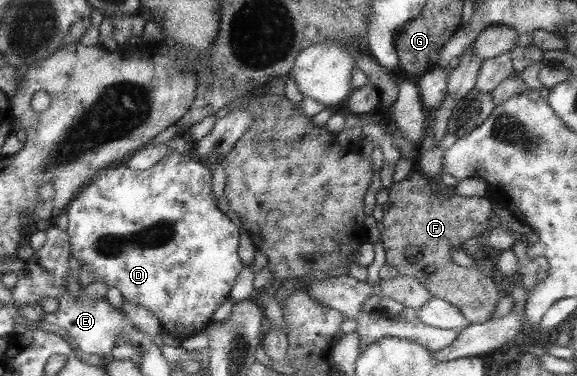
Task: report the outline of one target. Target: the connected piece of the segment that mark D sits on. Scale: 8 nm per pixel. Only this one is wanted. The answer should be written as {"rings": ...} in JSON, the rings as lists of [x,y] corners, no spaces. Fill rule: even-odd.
{"rings":[[[167,152],[158,162],[149,164],[146,170],[130,170],[124,162],[110,165],[84,185],[78,194],[64,208],[67,218],[66,235],[69,241],[69,254],[78,264],[85,264],[92,272],[93,280],[101,280],[107,288],[116,288],[122,295],[123,302],[146,309],[156,315],[163,331],[178,340],[200,333],[210,321],[212,313],[226,298],[232,281],[243,267],[237,255],[239,233],[236,226],[216,207],[211,193],[212,167],[193,157],[192,154]]]}

